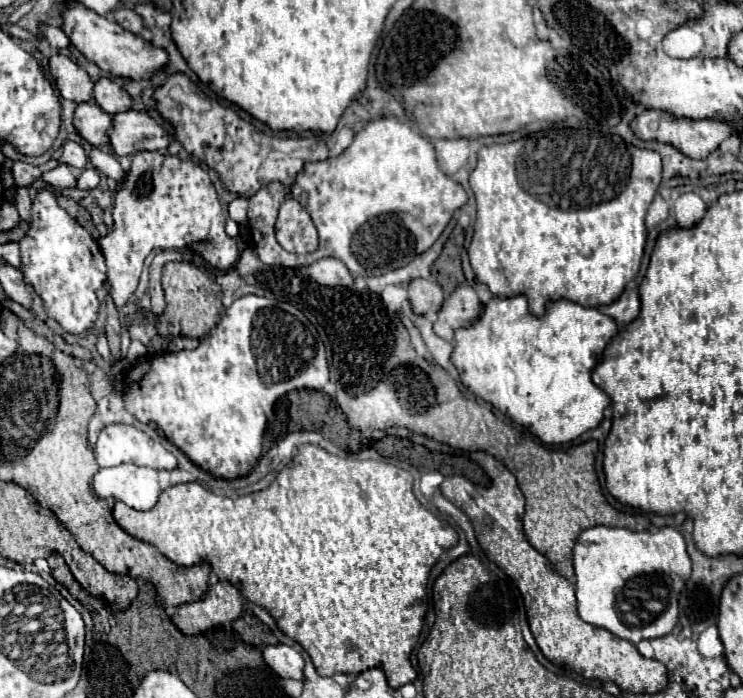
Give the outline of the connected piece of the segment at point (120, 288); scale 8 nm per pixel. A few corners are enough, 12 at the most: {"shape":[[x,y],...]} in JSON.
{"shape":[[138,151],[100,239],[114,303],[152,249],[238,257],[208,171]]}

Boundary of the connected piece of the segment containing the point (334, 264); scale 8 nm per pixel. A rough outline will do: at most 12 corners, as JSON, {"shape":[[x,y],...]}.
{"shape":[[320,259],[308,267],[314,281],[348,287],[354,275],[338,259]]}

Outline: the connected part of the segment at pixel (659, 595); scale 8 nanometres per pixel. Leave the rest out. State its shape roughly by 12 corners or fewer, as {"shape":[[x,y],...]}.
{"shape":[[584,529],[578,615],[630,643],[668,635],[684,537]]}

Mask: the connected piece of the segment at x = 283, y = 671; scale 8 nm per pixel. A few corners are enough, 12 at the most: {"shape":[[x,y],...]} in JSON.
{"shape":[[288,645],[262,649],[278,675],[302,679],[304,659]]}

